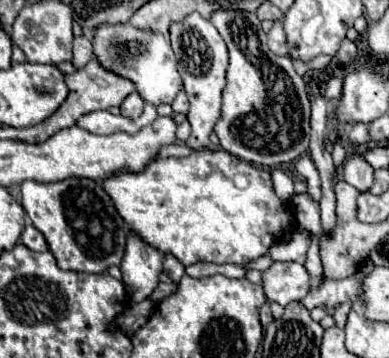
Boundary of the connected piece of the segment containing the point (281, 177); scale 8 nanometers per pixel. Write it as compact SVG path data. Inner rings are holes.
M273 169L271 175L273 175L273 185L275 185L277 195L281 199L285 199L285 203L291 203L293 195L295 195L295 191L293 191L293 179L285 171L281 171L281 169Z

